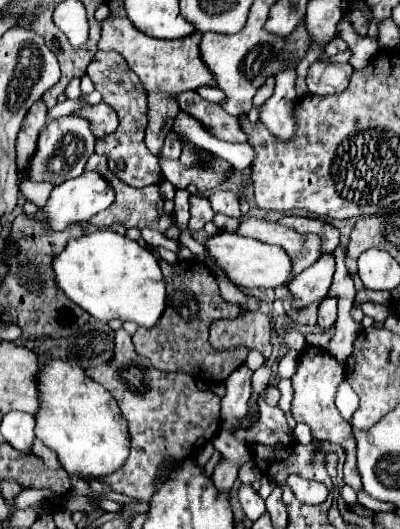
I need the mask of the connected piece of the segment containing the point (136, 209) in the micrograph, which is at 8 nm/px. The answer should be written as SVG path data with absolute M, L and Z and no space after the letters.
M92 154L86 162L86 168L84 170L92 170L92 172L100 172L100 176L104 176L108 180L108 184L114 188L114 194L116 194L116 202L106 210L106 212L100 212L96 218L88 220L90 226L94 228L110 228L112 224L122 224L126 228L130 226L136 226L136 228L156 228L160 232L166 232L174 222L172 218L164 212L164 200L160 196L160 188L154 184L150 186L144 186L144 188L132 188L128 184L124 184L122 180L118 180L110 170L108 170L108 158L106 156L98 156L98 154Z

